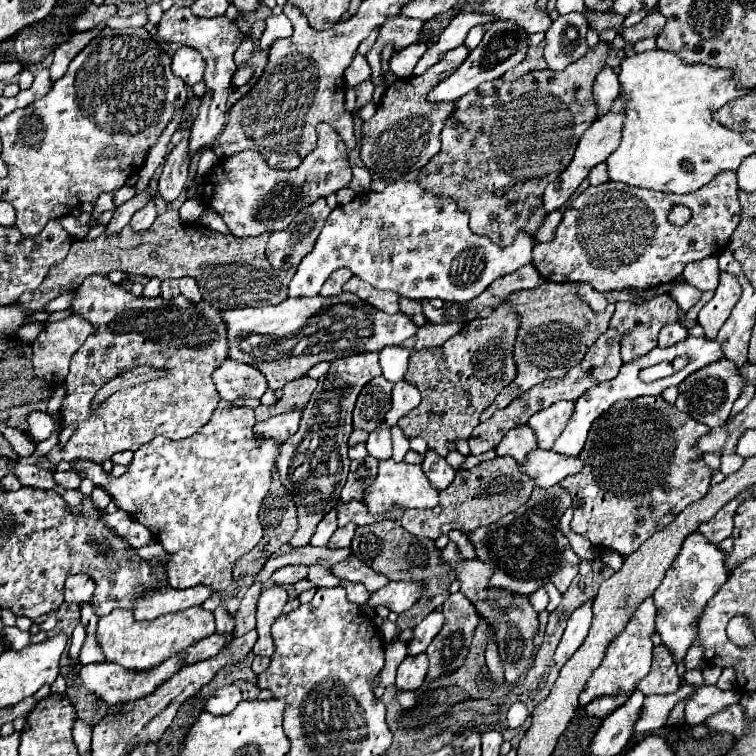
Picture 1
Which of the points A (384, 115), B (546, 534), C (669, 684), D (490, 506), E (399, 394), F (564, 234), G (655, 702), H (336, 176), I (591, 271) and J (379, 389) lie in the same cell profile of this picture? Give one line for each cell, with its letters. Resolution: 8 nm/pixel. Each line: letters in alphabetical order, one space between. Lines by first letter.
A
B
C
D
E
F I
G
H
J

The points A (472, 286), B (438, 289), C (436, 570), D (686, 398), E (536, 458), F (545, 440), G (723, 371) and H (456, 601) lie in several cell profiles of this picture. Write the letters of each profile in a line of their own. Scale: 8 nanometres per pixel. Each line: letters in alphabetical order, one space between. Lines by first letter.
A B
C
D G
E
F
H

